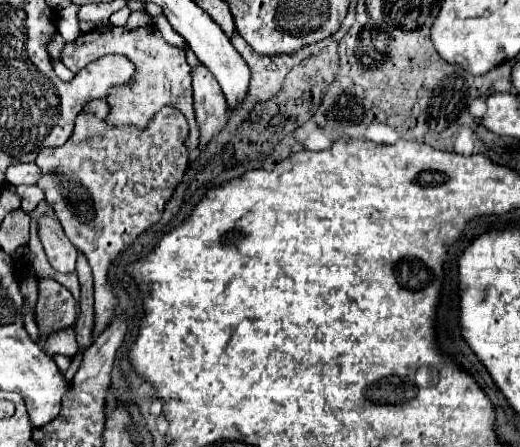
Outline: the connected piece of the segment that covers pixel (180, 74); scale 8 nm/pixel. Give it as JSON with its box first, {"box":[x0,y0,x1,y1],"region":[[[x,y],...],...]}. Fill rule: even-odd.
{"box":[61,25,199,151],"region":[[[155,25],[137,27],[131,31],[125,27],[97,27],[89,33],[81,33],[75,43],[67,43],[61,57],[65,67],[77,73],[91,61],[109,53],[121,53],[137,65],[137,75],[131,87],[117,87],[109,91],[109,125],[133,125],[137,129],[145,129],[145,125],[149,125],[149,119],[153,119],[159,109],[169,105],[185,115],[191,129],[185,147],[189,151],[195,151],[199,141],[199,129],[193,119],[191,67],[185,61],[185,51],[169,45]]]}

